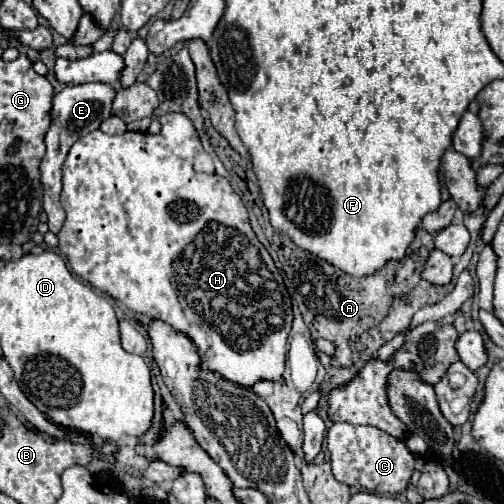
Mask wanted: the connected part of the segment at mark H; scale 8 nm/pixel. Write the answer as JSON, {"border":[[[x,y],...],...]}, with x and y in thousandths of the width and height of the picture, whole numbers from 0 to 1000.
{"border":[[[349,222],[321,230],[321,254],[313,266],[250,262],[238,270],[218,270],[218,266],[206,266],[202,258],[187,258],[183,266],[159,274],[139,294],[131,321],[123,329],[127,373],[123,373],[119,401],[131,417],[131,440],[127,440],[123,456],[115,460],[115,476],[119,476],[115,492],[135,512],[147,544],[155,544],[163,556],[171,556],[187,571],[210,579],[214,587],[238,595],[258,615],[294,623],[298,631],[325,635],[329,643],[345,647],[361,663],[369,663],[393,687],[397,714],[401,714],[397,726],[405,734],[433,738],[440,750],[448,750],[472,766],[484,766],[484,770],[496,770],[516,754],[548,758],[560,750],[560,738],[563,738],[563,706],[567,706],[567,690],[571,690],[571,663],[579,651],[575,583],[567,579],[560,548],[548,536],[532,496],[516,484],[516,476],[500,460],[496,440],[492,440],[492,421],[488,421],[476,389],[460,377],[456,361],[440,349],[429,349],[429,345],[401,345],[397,349],[393,341],[385,341],[381,313],[397,294],[401,294],[401,286],[389,270],[389,258],[381,254],[381,242],[365,226],[349,226]]]}

